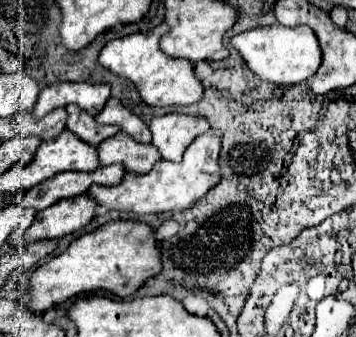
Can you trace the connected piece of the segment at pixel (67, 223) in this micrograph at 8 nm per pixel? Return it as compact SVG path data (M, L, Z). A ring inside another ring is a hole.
M87 195L73 197L71 201L59 201L59 205L51 205L51 209L43 209L43 213L35 215L31 227L21 235L21 241L61 239L85 227L93 219L95 207L95 201Z

